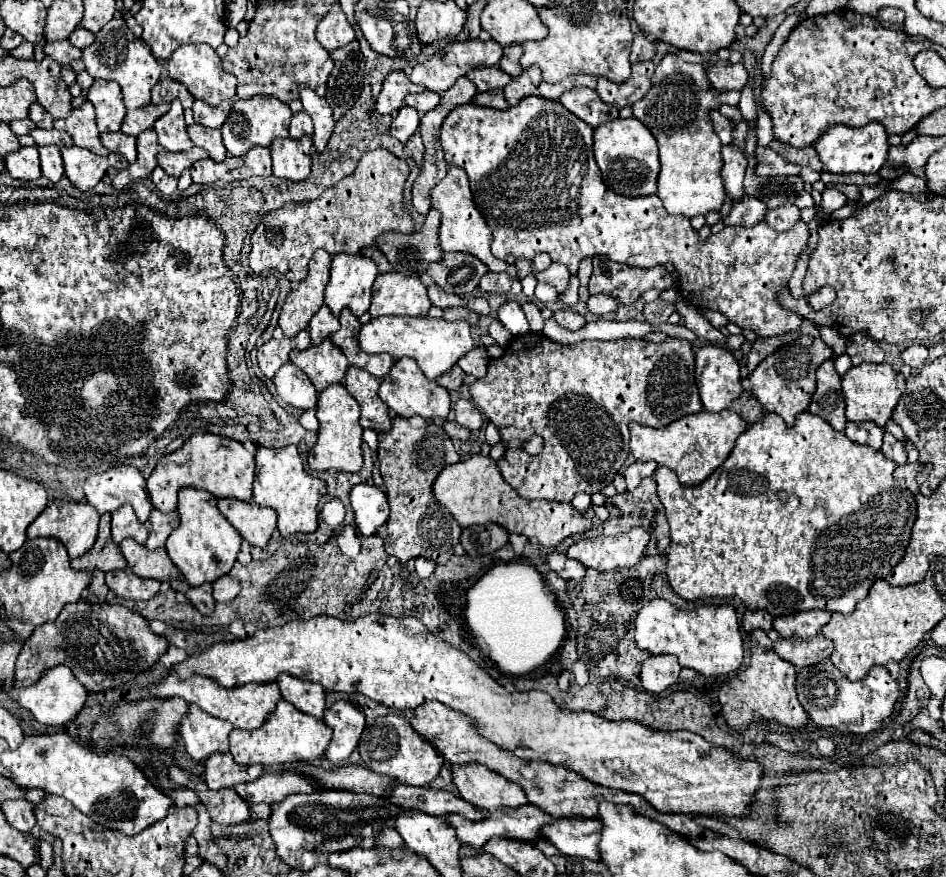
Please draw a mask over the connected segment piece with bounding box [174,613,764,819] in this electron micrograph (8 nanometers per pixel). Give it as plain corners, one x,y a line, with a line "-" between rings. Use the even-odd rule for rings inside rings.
370,613
356,621
340,621
334,617
314,617
310,621
290,621
280,627
256,631
246,639
214,643
202,653
188,657
174,665
174,673
186,679
192,675
204,675
214,679
222,687
240,687
244,683
274,683
278,675
288,673
292,677
320,683
326,691
362,693
392,709
416,709
426,701
440,701
454,711
460,711
472,719
480,733
516,753
526,761
546,761
562,765
574,773
580,773
588,781
608,787
620,785
622,791
642,795
658,813
682,813
690,817
750,817
756,791
762,789
764,769
754,761
744,761
724,747
714,747
700,735
690,731
654,731
638,721
608,721
586,711
562,711
554,699
544,691
506,691
484,669
480,669
466,653
454,649
446,641
438,639
416,617
390,617

